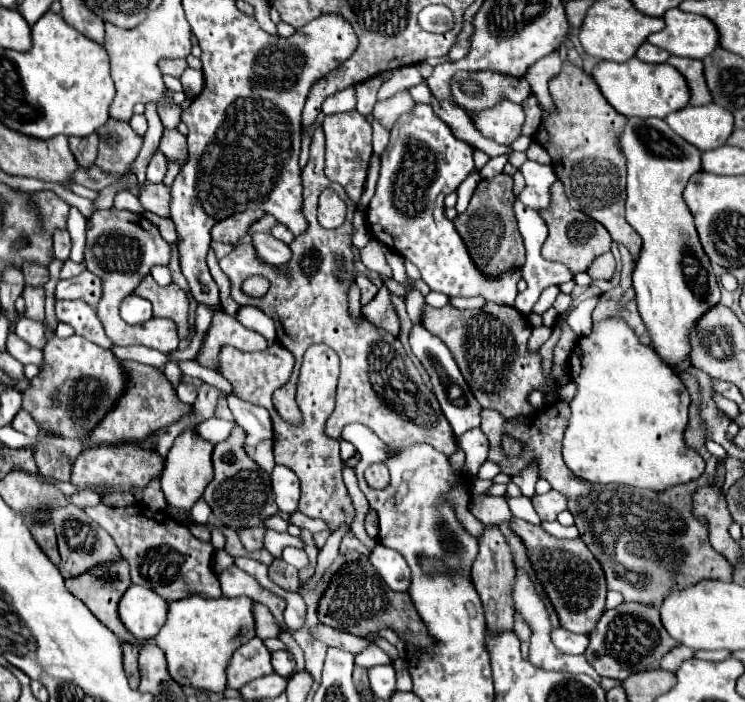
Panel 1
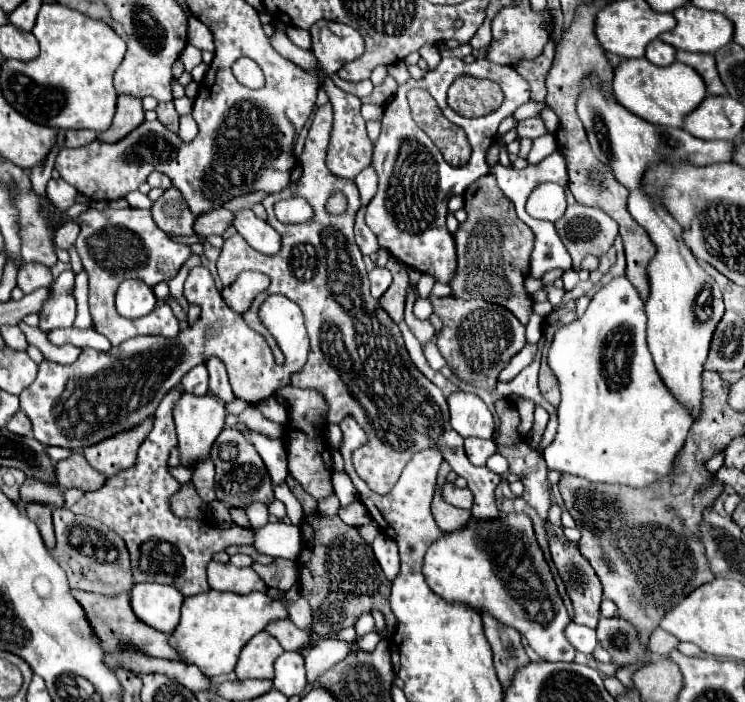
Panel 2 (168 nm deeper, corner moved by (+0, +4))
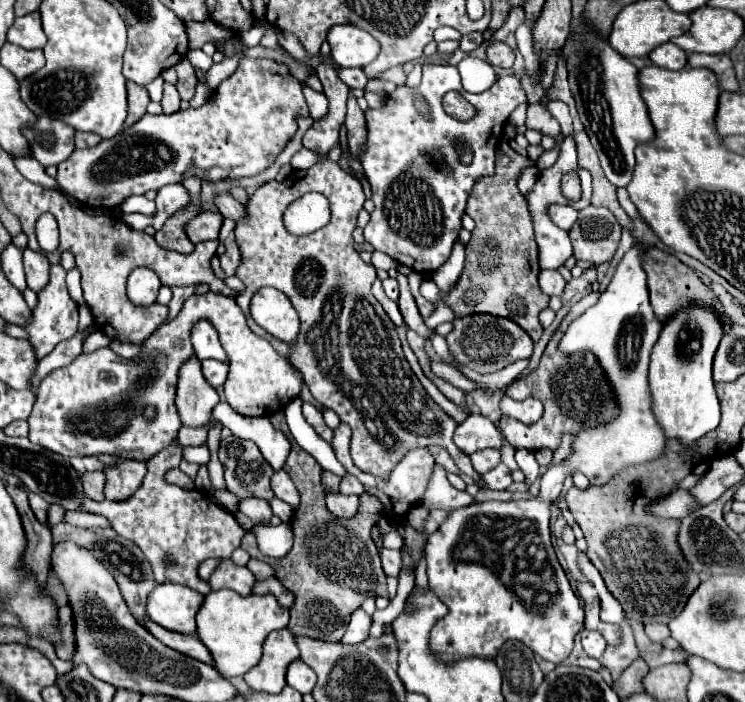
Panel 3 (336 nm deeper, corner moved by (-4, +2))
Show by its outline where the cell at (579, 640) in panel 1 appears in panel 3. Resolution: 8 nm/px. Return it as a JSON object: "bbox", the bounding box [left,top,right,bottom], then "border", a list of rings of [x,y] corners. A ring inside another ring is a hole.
{"bbox":[581,630,607,658],"border":[[[583,630],[581,634],[583,634],[583,648],[585,648],[585,652],[591,658],[601,658],[601,654],[607,648],[607,642],[603,640],[603,636],[599,632],[589,632],[589,630]]]}

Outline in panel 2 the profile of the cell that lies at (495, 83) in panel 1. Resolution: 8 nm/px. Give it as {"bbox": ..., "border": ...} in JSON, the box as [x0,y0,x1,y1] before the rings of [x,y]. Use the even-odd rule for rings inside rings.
{"bbox":[365,58,529,284],"border":[[[443,58],[437,66],[437,70],[427,72],[421,80],[409,80],[395,92],[393,100],[385,106],[383,122],[381,122],[381,136],[375,142],[373,148],[373,162],[371,166],[377,170],[379,176],[379,190],[375,198],[365,208],[365,222],[371,228],[371,232],[377,236],[379,246],[387,248],[397,260],[403,264],[421,270],[423,274],[429,274],[439,284],[449,284],[455,278],[457,272],[457,250],[455,240],[451,232],[445,226],[445,214],[447,214],[447,200],[451,194],[463,194],[469,184],[485,176],[489,166],[485,164],[485,152],[493,144],[493,138],[497,134],[497,126],[503,118],[511,116],[517,106],[525,104],[529,100],[529,84],[521,78],[519,72],[515,72],[511,66],[499,66],[489,60],[475,60],[471,64],[465,64],[459,58]],[[471,74],[475,78],[489,78],[497,82],[505,94],[505,100],[499,110],[487,116],[479,118],[465,118],[457,114],[447,104],[447,90],[451,82],[461,76]],[[411,88],[423,88],[427,90],[447,114],[447,120],[455,122],[463,132],[467,134],[467,140],[471,144],[471,158],[465,166],[453,168],[449,166],[439,148],[429,140],[429,136],[413,122],[407,92]]]}

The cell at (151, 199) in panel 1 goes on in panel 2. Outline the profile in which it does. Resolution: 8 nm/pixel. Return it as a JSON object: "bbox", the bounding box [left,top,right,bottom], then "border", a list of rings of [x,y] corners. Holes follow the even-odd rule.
{"bbox":[151,188,193,236],"border":[[[171,188],[167,190],[157,202],[151,206],[153,220],[163,232],[171,234],[183,234],[193,236],[193,216],[189,214],[189,208],[185,206],[185,200],[181,198],[181,192]]]}

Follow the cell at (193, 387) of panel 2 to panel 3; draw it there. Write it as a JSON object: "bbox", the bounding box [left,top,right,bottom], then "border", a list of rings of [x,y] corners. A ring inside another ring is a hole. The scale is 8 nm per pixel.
{"bbox":[203,360,229,386],"border":[[[203,360],[203,376],[211,386],[223,386],[227,380],[229,364],[219,362],[219,360]]]}

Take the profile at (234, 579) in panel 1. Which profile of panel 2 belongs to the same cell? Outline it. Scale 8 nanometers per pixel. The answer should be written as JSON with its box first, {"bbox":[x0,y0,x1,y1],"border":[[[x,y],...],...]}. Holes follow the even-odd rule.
{"bbox":[207,562,269,594],"border":[[[209,562],[207,566],[209,586],[219,592],[235,592],[235,594],[249,594],[249,592],[267,592],[269,588],[265,582],[255,574],[253,568],[237,568],[233,564],[219,564]]]}

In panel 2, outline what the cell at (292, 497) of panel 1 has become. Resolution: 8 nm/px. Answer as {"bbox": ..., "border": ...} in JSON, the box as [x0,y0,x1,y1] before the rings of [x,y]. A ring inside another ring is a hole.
{"bbox":[251,432,289,486],"border":[[[251,432],[251,444],[255,446],[255,450],[259,452],[259,456],[263,458],[269,474],[271,474],[271,480],[275,486],[283,484],[285,478],[289,476],[289,470],[285,466],[285,446],[281,440],[273,440],[273,438],[267,438],[259,432]]]}

